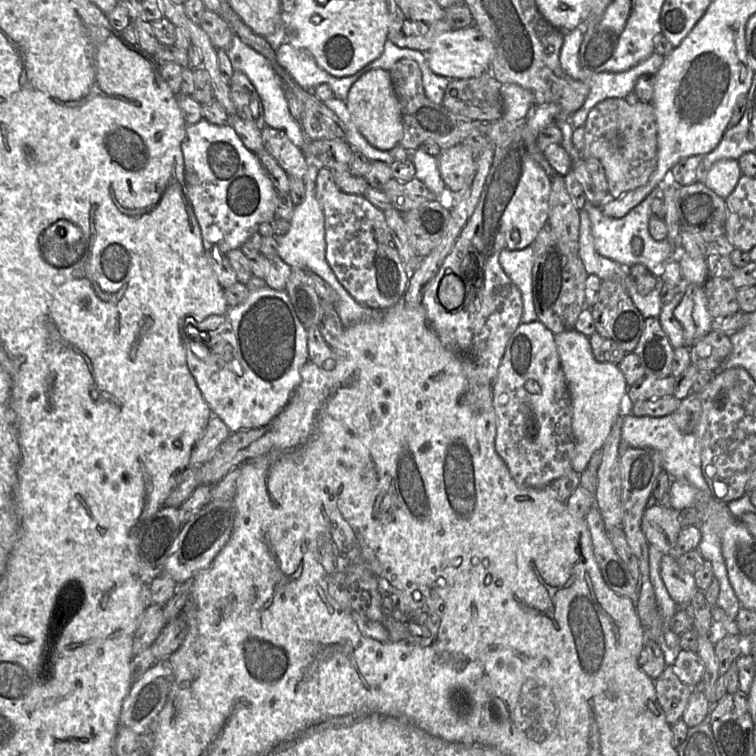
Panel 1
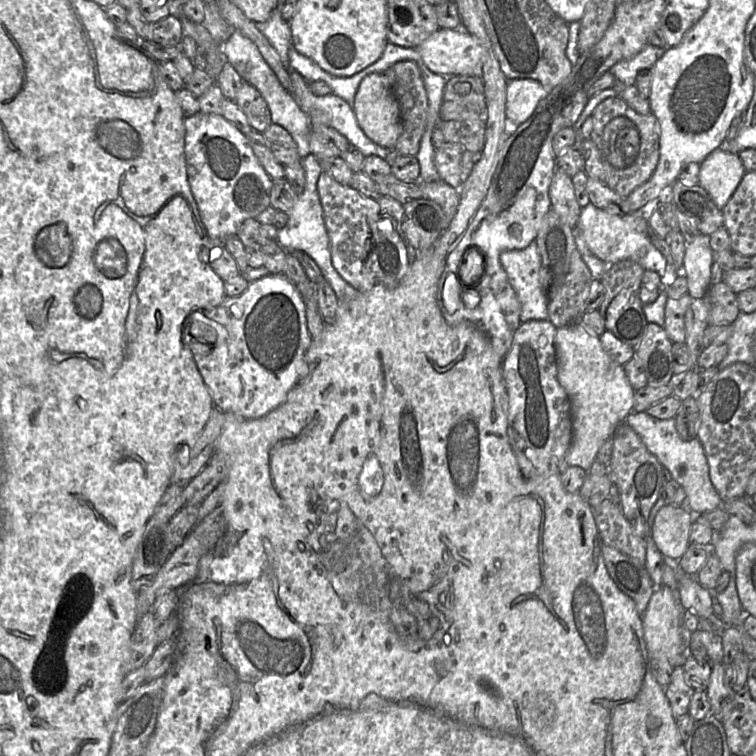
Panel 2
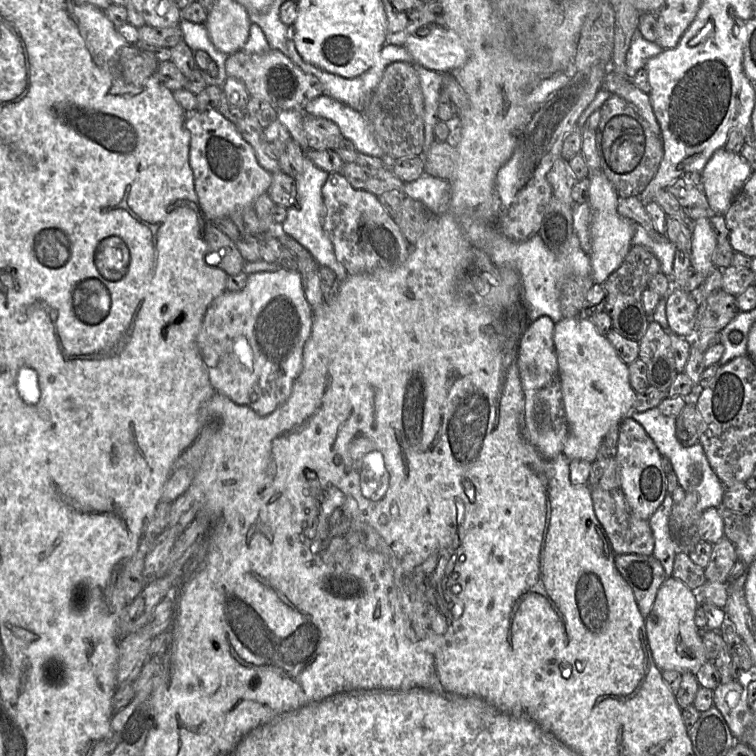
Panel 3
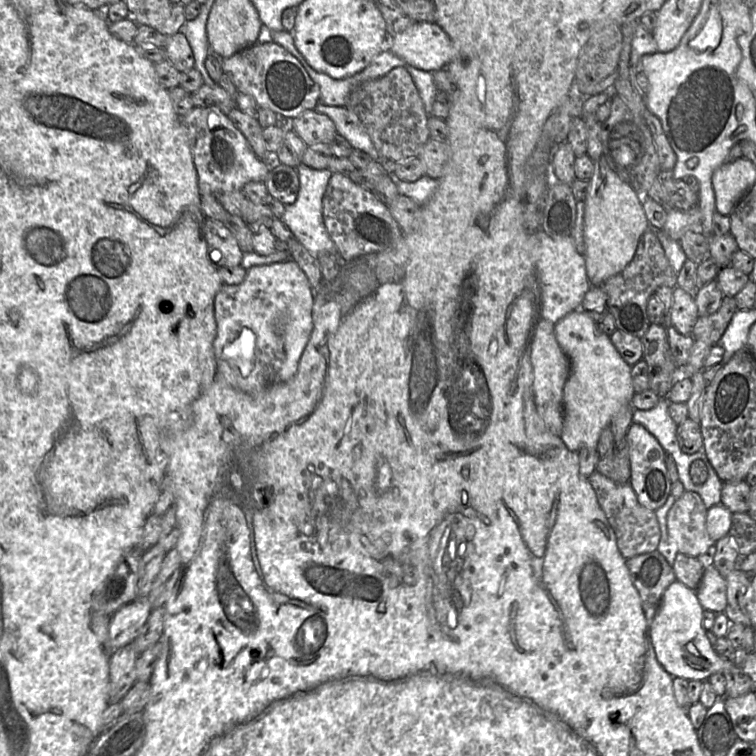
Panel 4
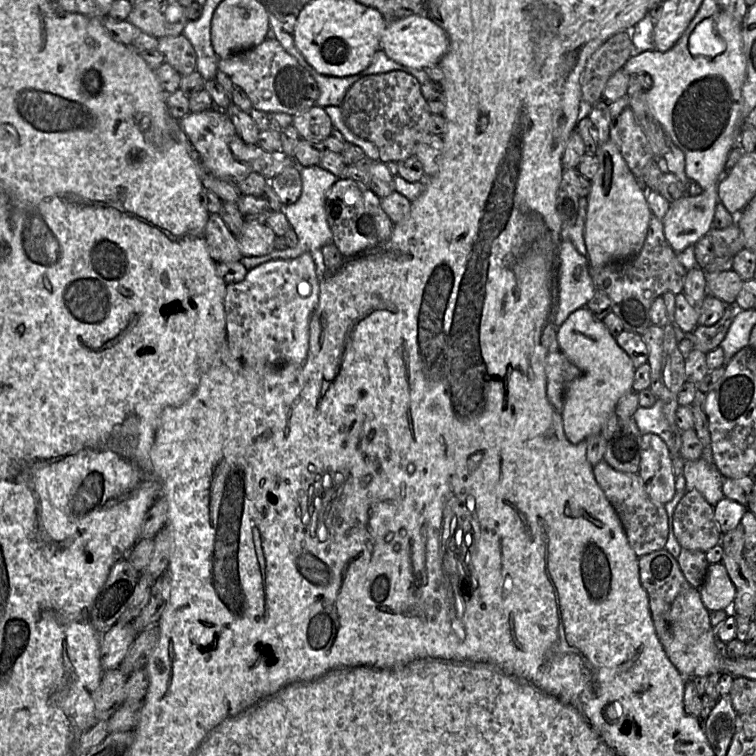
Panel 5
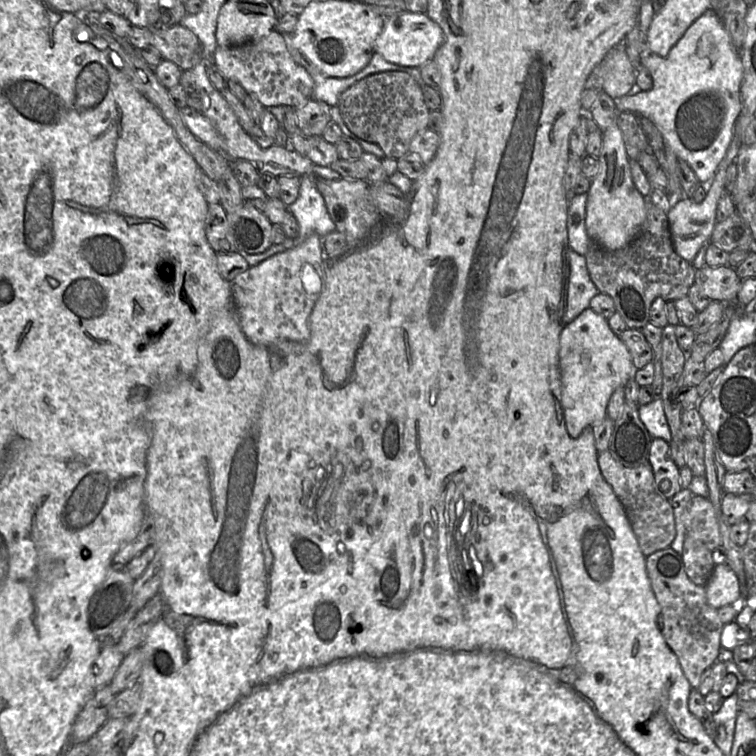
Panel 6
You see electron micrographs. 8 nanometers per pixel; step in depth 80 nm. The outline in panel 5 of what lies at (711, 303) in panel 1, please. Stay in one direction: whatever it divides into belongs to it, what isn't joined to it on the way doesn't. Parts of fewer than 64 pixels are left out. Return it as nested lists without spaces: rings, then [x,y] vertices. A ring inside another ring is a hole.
[[[726,305],[723,316],[714,325],[697,325],[693,331],[694,348],[704,353],[708,353],[720,346],[733,321],[736,311],[736,306]]]

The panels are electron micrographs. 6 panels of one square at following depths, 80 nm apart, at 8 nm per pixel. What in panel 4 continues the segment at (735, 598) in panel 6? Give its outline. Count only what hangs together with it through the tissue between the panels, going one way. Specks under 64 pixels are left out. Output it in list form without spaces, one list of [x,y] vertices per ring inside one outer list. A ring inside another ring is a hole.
[[[713,565],[706,568],[696,593],[704,610],[715,613],[725,611],[727,606],[726,577],[722,576]]]

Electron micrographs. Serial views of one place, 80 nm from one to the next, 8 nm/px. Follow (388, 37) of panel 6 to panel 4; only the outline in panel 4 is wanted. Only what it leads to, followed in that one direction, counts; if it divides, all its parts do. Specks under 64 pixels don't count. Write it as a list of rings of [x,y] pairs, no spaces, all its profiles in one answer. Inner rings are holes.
[[[415,21],[401,33],[388,39],[387,48],[417,69],[435,72],[457,57],[457,48],[436,23]]]

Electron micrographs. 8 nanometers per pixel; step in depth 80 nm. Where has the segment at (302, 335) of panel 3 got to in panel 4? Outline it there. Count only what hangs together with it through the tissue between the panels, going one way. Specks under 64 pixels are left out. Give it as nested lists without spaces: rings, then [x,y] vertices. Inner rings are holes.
[[[291,258],[248,269],[244,280],[238,285],[223,284],[214,299],[216,378],[250,395],[257,395],[274,384],[290,380],[297,372],[313,329],[314,298],[315,292],[305,273]]]

